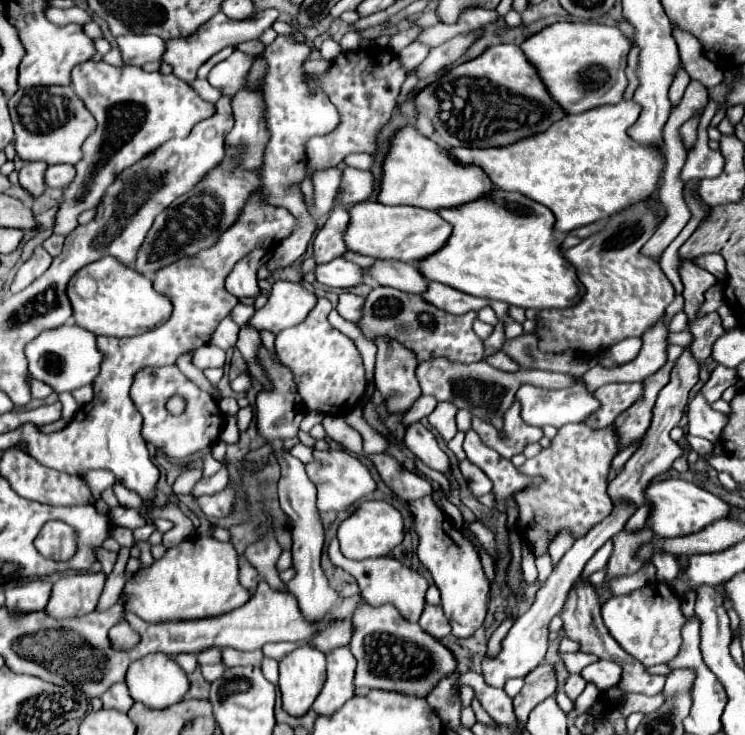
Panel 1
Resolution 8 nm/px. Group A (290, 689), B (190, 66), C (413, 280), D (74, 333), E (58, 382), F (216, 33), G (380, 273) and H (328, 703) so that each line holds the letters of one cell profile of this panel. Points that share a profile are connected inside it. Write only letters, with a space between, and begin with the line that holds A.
A
B F
C G
D E
H

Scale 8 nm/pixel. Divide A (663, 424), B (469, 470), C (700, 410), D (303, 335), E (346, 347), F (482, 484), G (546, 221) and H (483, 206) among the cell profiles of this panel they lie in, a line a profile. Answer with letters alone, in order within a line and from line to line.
A
B F
C
D E
G H

